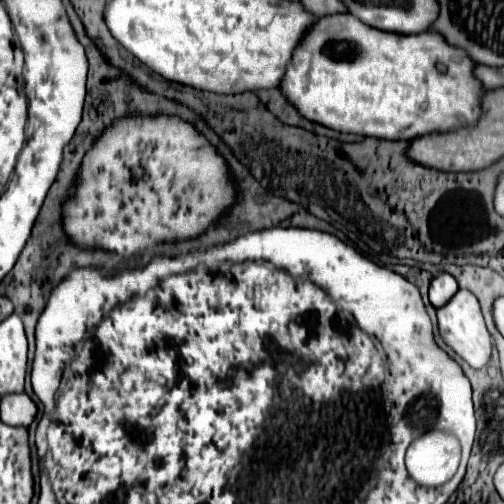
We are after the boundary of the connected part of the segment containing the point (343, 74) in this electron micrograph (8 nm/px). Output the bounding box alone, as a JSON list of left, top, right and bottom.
[279,14,483,140]

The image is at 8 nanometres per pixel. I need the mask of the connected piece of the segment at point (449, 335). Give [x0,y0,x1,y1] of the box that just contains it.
[437,290,493,368]

